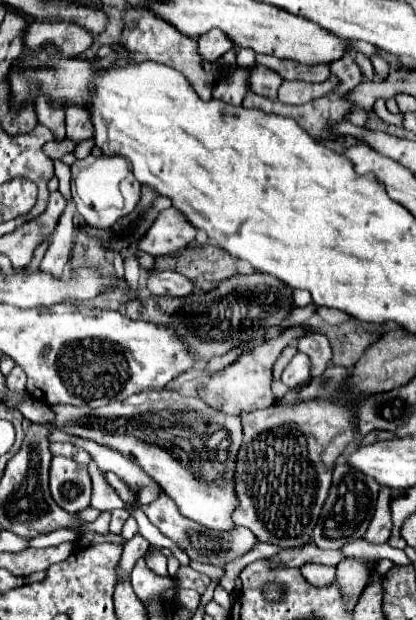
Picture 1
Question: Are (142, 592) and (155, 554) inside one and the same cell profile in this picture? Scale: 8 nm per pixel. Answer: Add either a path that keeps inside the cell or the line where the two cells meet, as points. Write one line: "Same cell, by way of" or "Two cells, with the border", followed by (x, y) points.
Two cells, with the border (144, 558), (147, 566), (153, 573), (161, 577), (169, 576)

